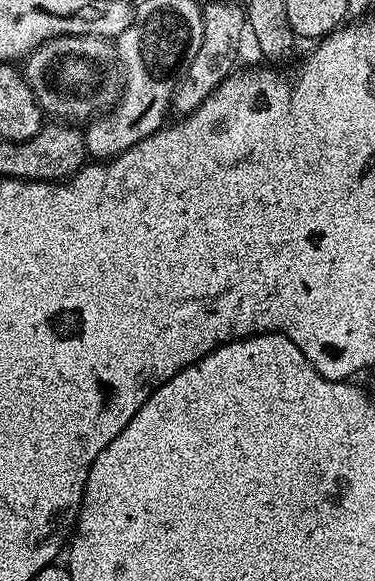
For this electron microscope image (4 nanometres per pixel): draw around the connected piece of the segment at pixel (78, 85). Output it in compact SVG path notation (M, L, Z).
M62 35L50 39L28 54L22 72L41 110L60 123L91 122L120 99L120 62L116 60L115 44L106 37Z

